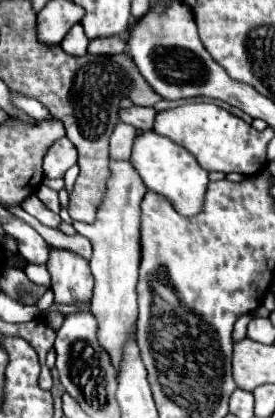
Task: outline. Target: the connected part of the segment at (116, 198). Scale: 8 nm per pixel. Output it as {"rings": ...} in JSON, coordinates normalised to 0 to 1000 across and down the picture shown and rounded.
{"rings":[[[404,385],[404,423],[389,433],[382,481],[353,510],[345,533],[287,533],[258,538],[302,567],[316,567],[338,586],[338,610],[324,620],[331,653],[345,663],[345,701],[331,720],[331,749],[353,763],[353,811],[360,825],[396,844],[404,873],[433,888],[447,864],[455,821],[491,806],[498,773],[498,648],[505,648],[505,486],[527,462],[520,433],[491,404],[476,404],[469,385]]]}

